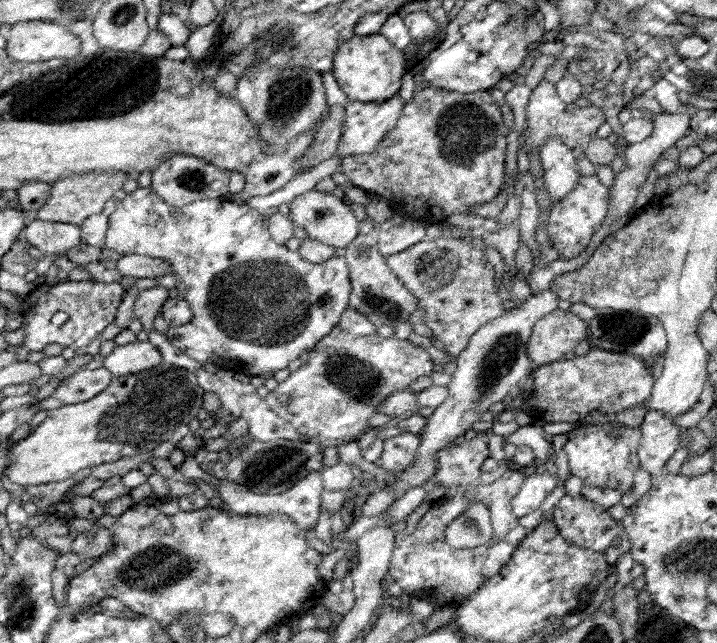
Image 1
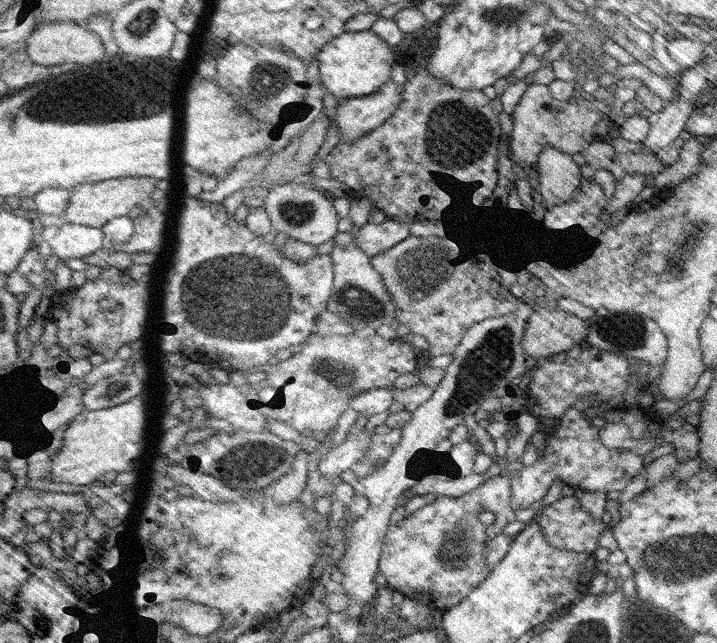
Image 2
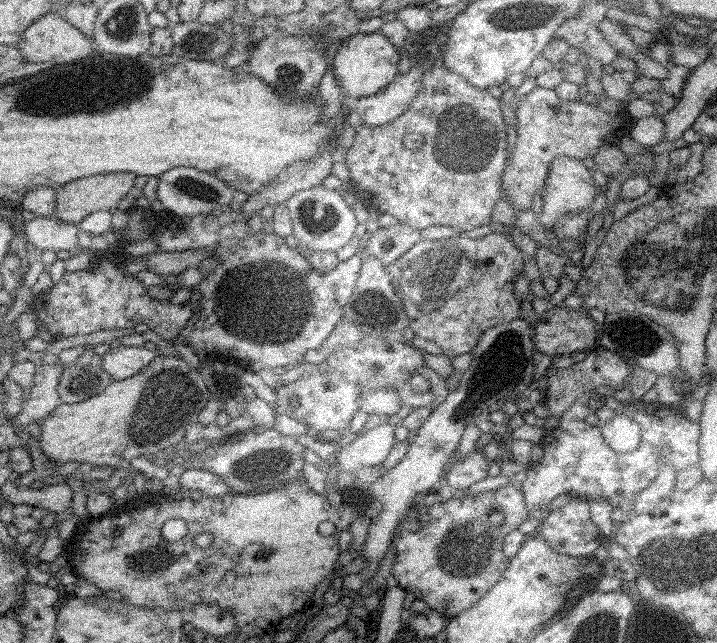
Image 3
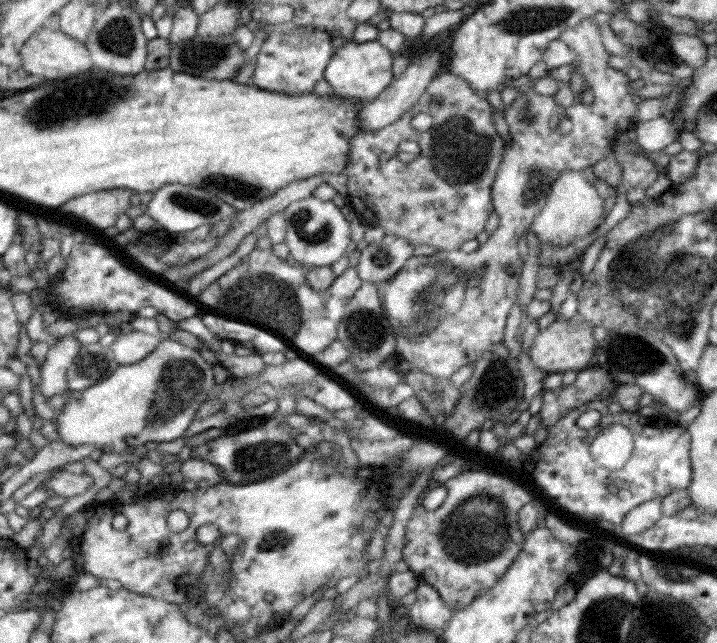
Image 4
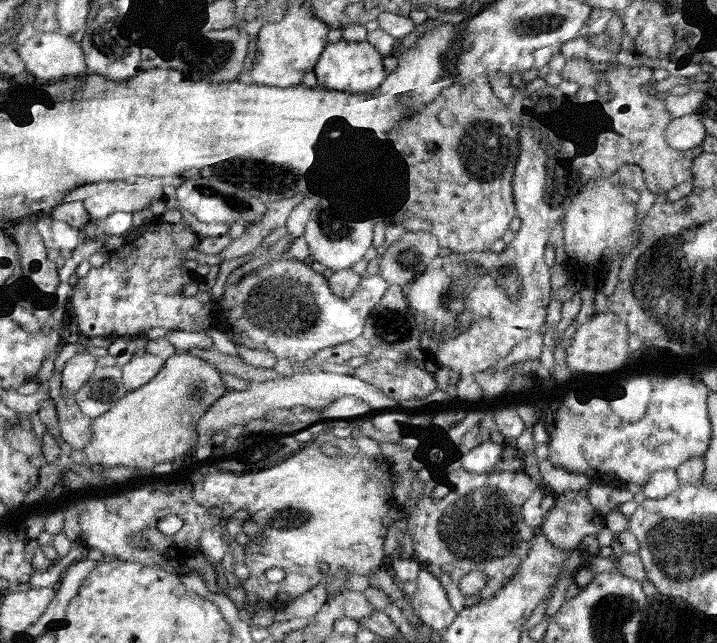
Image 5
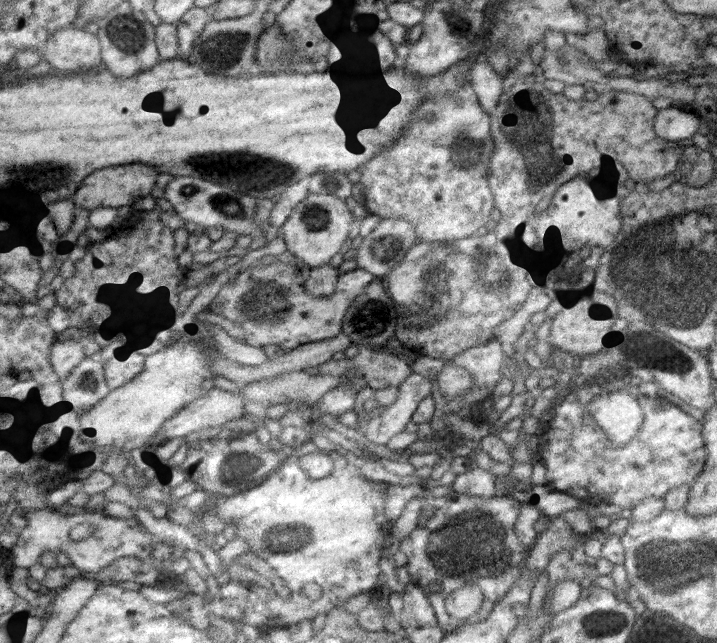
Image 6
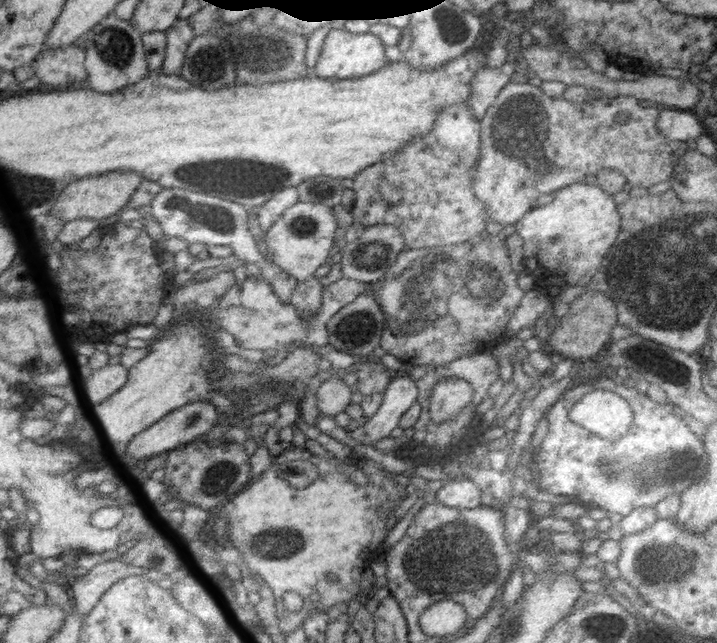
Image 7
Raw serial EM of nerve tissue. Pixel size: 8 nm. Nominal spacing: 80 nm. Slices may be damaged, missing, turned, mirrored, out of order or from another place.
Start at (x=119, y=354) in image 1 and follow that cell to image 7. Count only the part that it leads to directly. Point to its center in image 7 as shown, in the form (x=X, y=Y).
(x=103, y=382)

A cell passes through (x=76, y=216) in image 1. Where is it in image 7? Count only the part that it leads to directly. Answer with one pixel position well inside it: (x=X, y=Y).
(x=100, y=197)

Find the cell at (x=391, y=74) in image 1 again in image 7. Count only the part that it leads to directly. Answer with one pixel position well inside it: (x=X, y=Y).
(x=345, y=56)

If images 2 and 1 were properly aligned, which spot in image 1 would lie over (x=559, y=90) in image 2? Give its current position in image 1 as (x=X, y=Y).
(x=566, y=91)

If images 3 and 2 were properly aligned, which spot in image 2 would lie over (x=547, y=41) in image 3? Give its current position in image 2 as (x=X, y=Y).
(x=540, y=40)

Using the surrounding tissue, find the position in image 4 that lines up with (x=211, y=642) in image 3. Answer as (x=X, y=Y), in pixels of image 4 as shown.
(x=214, y=637)

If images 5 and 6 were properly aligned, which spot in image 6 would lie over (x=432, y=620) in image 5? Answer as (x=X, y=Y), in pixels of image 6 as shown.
(x=420, y=638)

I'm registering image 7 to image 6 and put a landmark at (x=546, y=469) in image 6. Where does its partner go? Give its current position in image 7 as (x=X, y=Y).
(x=535, y=476)

